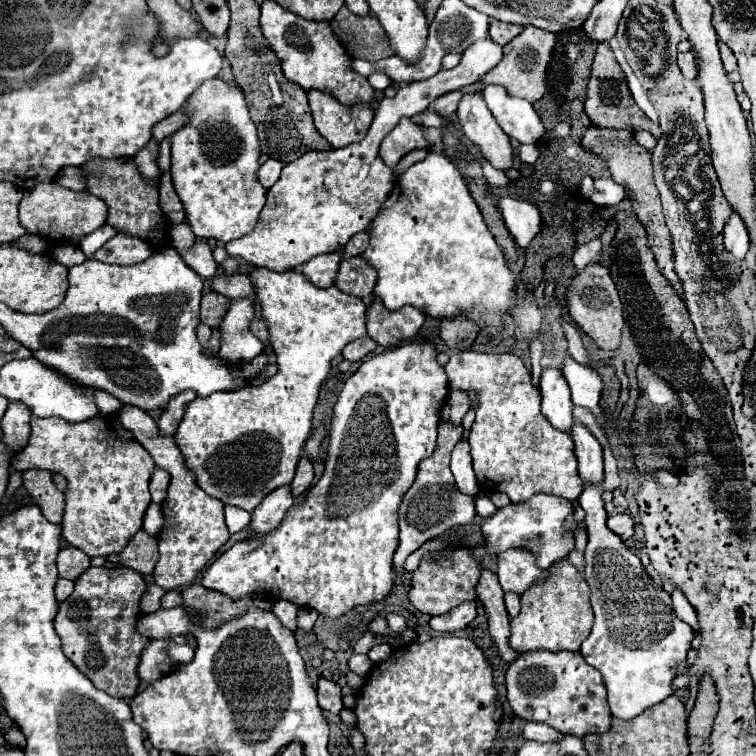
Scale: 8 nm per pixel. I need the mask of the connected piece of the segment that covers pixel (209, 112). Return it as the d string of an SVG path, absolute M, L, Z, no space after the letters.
M208 78L186 100L184 116L186 124L170 136L172 140L170 174L174 190L184 204L186 220L198 238L216 238L220 242L242 238L254 230L258 214L266 200L266 188L262 188L262 184L258 182L258 168L260 168L258 130L250 120L248 104L242 96L242 90L236 84L226 82L222 78Z

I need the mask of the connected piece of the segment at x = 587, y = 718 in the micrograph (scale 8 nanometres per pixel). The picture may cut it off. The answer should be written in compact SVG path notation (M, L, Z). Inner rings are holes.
M536 650L520 654L506 672L508 702L516 716L544 722L562 734L584 738L586 734L604 734L610 730L610 708L602 674L588 666L580 652Z

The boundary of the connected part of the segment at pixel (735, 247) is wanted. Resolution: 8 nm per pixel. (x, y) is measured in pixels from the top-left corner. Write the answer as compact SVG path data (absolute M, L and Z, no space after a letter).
M732 214L728 224L726 224L724 248L726 248L726 252L730 252L734 256L734 260L744 260L744 256L750 248L748 230L746 230L746 226L738 214Z

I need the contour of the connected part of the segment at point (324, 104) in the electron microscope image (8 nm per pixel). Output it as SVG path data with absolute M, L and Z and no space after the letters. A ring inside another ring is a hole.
M308 90L306 96L312 108L314 124L332 148L344 148L366 136L374 116L368 104L356 102L354 106L344 106L324 90Z

